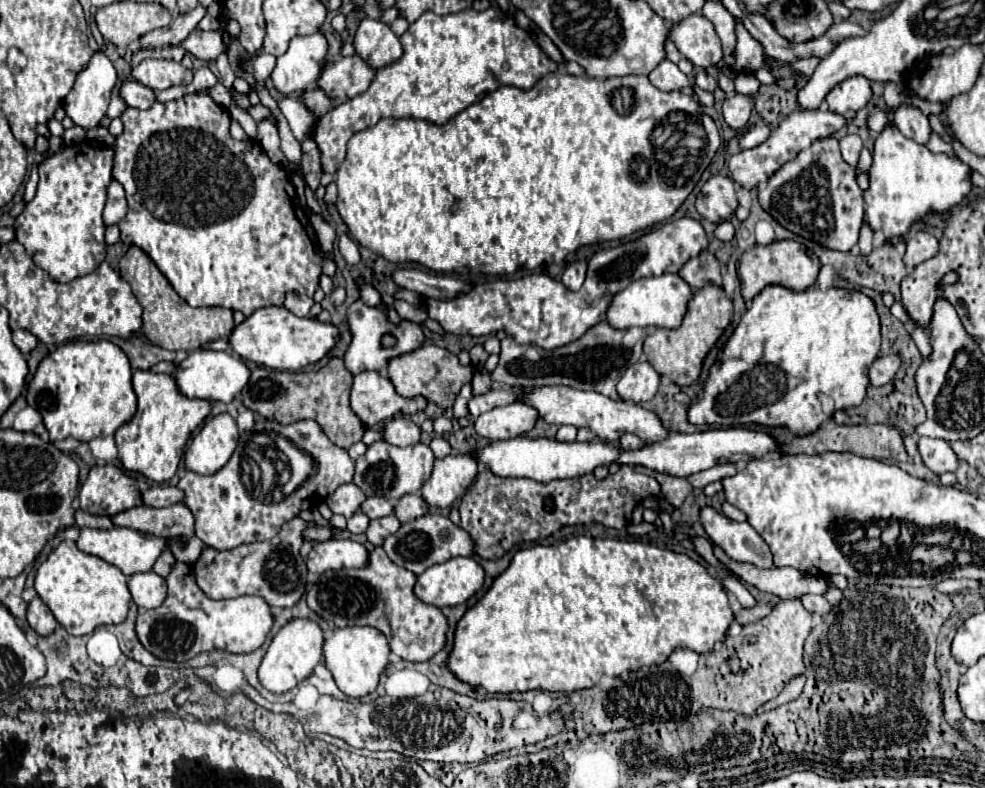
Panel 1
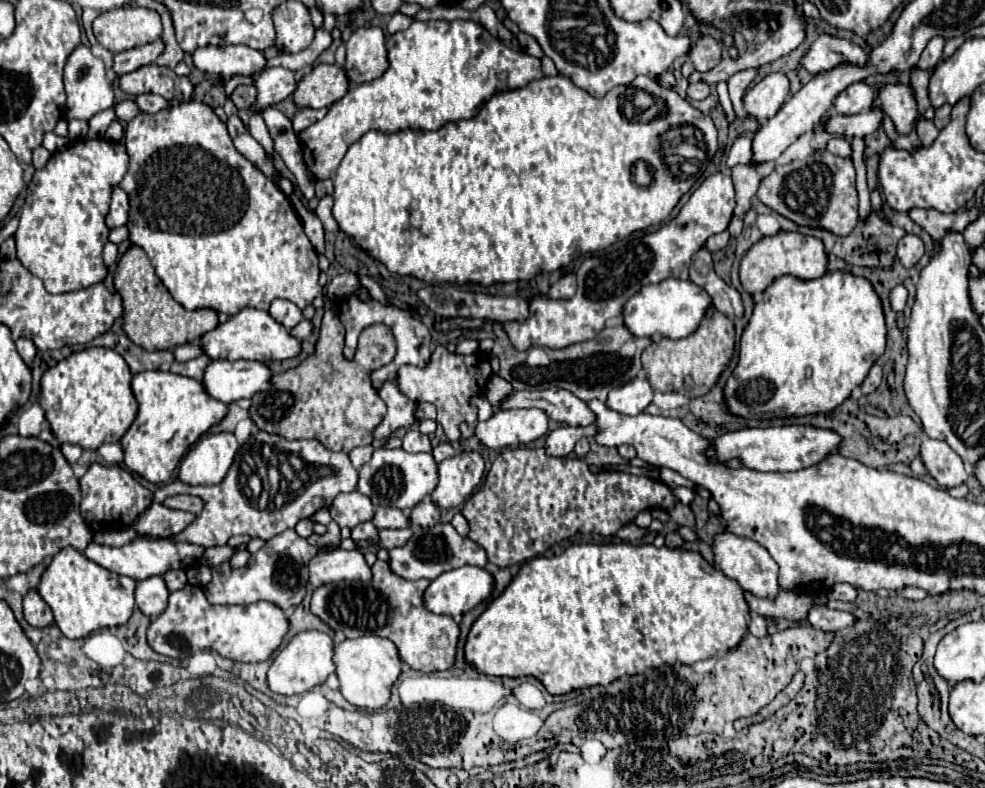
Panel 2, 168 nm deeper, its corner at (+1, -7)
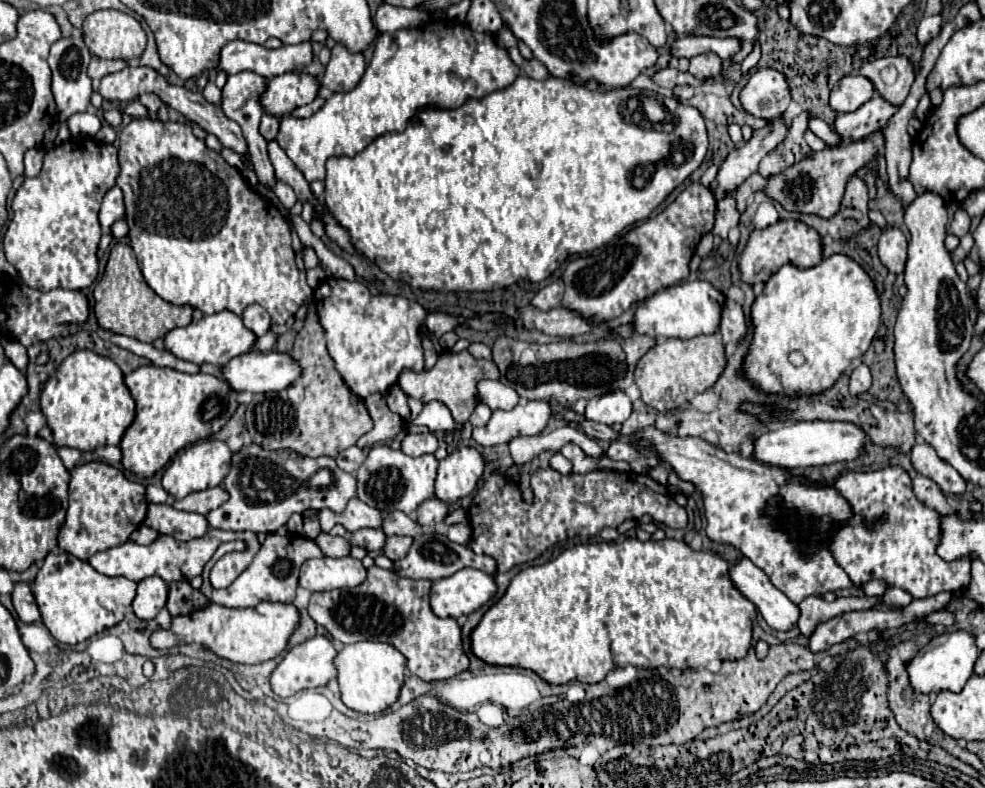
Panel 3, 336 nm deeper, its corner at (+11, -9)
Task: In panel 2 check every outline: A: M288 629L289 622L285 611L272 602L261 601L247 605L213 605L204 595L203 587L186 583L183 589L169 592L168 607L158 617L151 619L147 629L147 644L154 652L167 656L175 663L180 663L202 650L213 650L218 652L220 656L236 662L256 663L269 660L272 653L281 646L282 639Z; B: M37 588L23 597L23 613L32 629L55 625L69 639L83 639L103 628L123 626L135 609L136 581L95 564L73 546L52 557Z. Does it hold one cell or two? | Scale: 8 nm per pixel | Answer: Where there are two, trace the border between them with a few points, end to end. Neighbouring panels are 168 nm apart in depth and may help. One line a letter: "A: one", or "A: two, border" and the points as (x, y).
A: one
B: two, border (35, 589), (51, 611), (55, 622)

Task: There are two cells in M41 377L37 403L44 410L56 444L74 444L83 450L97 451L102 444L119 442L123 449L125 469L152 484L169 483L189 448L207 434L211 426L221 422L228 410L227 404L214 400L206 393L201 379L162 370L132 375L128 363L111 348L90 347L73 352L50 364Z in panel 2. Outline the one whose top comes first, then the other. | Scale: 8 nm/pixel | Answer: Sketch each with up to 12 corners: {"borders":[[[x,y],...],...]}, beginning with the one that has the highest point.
{"borders":[[[116,350],[50,364],[37,403],[58,445],[97,451],[136,418]],[[133,375],[123,466],[169,483],[228,405],[201,379]]]}

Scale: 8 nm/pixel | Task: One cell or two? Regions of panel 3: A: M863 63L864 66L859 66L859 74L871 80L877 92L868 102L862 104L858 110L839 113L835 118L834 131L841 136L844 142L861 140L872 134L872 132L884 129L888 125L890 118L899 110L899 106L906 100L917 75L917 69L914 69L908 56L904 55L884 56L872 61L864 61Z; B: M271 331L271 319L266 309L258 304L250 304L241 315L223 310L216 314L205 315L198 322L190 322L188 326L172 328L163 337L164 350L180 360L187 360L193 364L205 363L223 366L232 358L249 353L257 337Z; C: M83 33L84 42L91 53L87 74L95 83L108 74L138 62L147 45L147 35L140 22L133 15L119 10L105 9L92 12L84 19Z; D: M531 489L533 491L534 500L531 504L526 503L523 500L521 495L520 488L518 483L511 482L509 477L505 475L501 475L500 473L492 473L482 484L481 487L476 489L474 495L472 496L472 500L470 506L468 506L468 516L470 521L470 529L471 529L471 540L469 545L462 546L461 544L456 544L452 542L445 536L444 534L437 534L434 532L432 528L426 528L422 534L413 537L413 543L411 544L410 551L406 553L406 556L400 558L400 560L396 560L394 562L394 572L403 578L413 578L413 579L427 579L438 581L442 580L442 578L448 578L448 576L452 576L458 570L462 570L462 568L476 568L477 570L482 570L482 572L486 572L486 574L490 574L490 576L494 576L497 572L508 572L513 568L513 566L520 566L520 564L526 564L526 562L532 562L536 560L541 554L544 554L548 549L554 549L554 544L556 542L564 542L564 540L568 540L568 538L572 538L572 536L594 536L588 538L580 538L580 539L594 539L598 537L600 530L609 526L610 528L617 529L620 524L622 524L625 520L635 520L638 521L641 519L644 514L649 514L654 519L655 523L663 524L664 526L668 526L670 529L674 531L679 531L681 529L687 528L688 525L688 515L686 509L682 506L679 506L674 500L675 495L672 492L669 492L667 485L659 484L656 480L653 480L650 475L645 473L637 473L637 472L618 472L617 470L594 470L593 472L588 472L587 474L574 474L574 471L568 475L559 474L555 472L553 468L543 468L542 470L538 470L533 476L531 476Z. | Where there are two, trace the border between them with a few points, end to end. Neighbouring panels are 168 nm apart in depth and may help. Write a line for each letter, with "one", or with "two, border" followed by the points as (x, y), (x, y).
A: two, border (877, 90), (888, 102), (898, 107)
B: two, border (239, 315), (241, 321), (256, 337)
C: two, border (91, 55), (97, 55), (101, 58), (123, 59), (129, 63)
D: two, border (469, 545), (476, 554), (489, 555), (494, 560), (497, 571)

